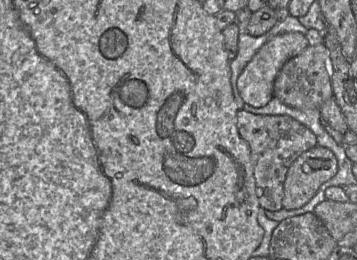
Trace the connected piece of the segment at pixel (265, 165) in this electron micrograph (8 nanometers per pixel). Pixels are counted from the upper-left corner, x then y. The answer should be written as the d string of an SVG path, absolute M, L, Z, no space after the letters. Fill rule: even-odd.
M244 109L237 111L237 129L250 147L260 207L269 211L282 209L288 169L302 153L318 145L316 135L288 115L258 115Z

